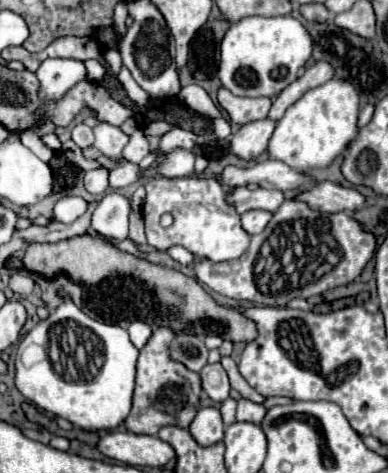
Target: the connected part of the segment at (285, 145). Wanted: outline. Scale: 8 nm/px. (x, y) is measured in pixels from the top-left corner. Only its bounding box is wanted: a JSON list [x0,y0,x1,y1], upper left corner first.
[268,79,358,171]

